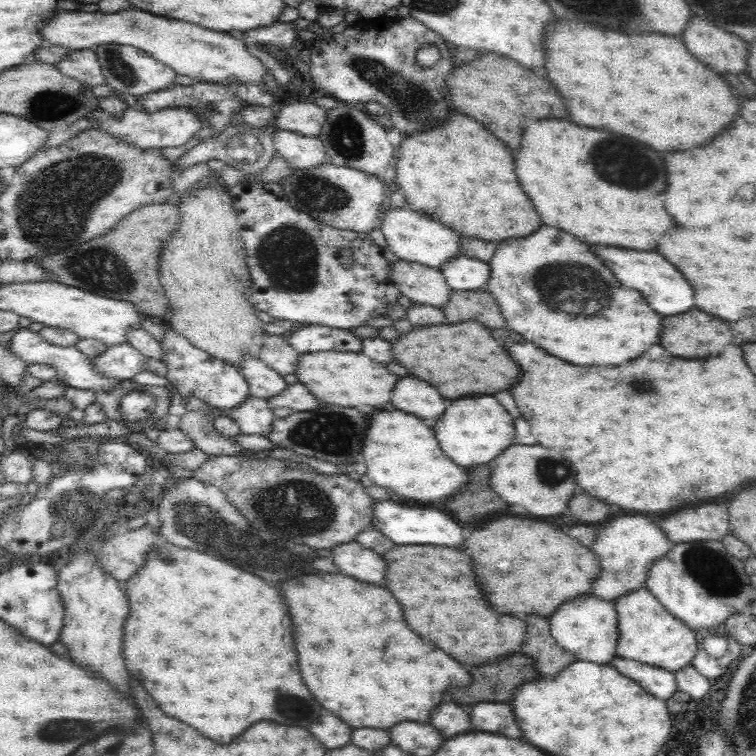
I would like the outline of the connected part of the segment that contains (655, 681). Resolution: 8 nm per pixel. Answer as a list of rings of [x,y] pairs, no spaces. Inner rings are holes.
[[[618,655],[609,658],[607,665],[615,668],[622,676],[633,680],[656,698],[666,700],[677,690],[673,672],[668,670],[637,660],[620,658]]]

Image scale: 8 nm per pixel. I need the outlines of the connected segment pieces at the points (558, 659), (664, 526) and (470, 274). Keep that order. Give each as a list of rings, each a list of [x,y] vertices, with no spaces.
[[[530,614],[524,618],[524,624],[526,638],[518,651],[534,661],[540,677],[554,676],[567,664],[577,660],[574,654],[558,646],[550,634],[549,620]]]
[[[706,504],[684,508],[662,518],[658,529],[674,544],[690,541],[715,540],[728,536],[728,510],[724,504]]]
[[[464,255],[446,259],[438,269],[452,290],[482,289],[489,279],[487,263]]]

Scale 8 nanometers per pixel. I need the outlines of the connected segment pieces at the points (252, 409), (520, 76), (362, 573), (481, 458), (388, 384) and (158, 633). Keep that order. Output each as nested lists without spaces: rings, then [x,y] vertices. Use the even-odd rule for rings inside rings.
[[[248,397],[238,406],[224,409],[223,414],[231,418],[242,434],[261,434],[270,432],[272,413],[266,401],[258,397]]]
[[[484,52],[476,60],[454,62],[454,68],[444,78],[446,102],[452,110],[466,114],[486,126],[510,152],[518,148],[522,124],[528,120],[560,118],[564,116],[564,104],[554,86],[546,78],[538,78],[539,72],[518,66],[510,58],[502,58],[494,52]]]
[[[355,540],[334,545],[330,549],[330,561],[338,574],[383,586],[382,578],[388,568],[388,564],[384,564],[386,560]]]
[[[490,396],[452,400],[430,427],[444,456],[461,467],[488,464],[512,444],[512,418]]]
[[[358,351],[299,353],[293,375],[317,402],[342,409],[353,407],[364,413],[388,407],[390,391],[397,381],[396,375],[390,373],[384,364],[374,362]]]
[[[148,511],[142,513],[146,518],[148,527],[153,530],[156,535],[155,543],[151,549],[145,552],[144,562],[137,570],[137,573],[122,583],[124,594],[126,595],[128,606],[128,616],[124,622],[124,644],[122,644],[122,656],[126,662],[128,672],[132,674],[134,680],[140,682],[140,686],[152,696],[152,700],[160,706],[162,712],[170,714],[170,716],[180,716],[180,722],[186,722],[188,726],[194,726],[200,734],[204,734],[206,738],[212,738],[214,742],[230,742],[232,738],[236,738],[240,732],[244,732],[252,722],[258,720],[274,720],[278,724],[284,726],[300,726],[300,728],[308,728],[308,724],[318,718],[320,714],[320,706],[314,702],[314,698],[308,694],[300,672],[298,672],[298,664],[296,664],[296,652],[292,648],[292,636],[290,636],[290,620],[288,620],[288,612],[286,606],[282,604],[282,598],[278,596],[278,592],[266,584],[260,582],[258,576],[252,576],[248,572],[242,572],[222,560],[210,558],[206,553],[191,548],[180,548],[168,542],[159,532],[160,519],[157,517],[157,511]]]

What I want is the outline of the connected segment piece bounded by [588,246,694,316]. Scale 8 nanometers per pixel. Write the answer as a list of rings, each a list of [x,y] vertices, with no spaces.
[[[588,246],[596,258],[604,262],[608,270],[612,270],[614,278],[632,290],[638,290],[642,298],[646,298],[648,306],[660,314],[660,316],[672,316],[680,314],[692,308],[692,290],[684,282],[684,278],[670,266],[662,256],[654,252],[642,252],[642,250],[626,250],[626,248],[614,248],[614,246]]]

